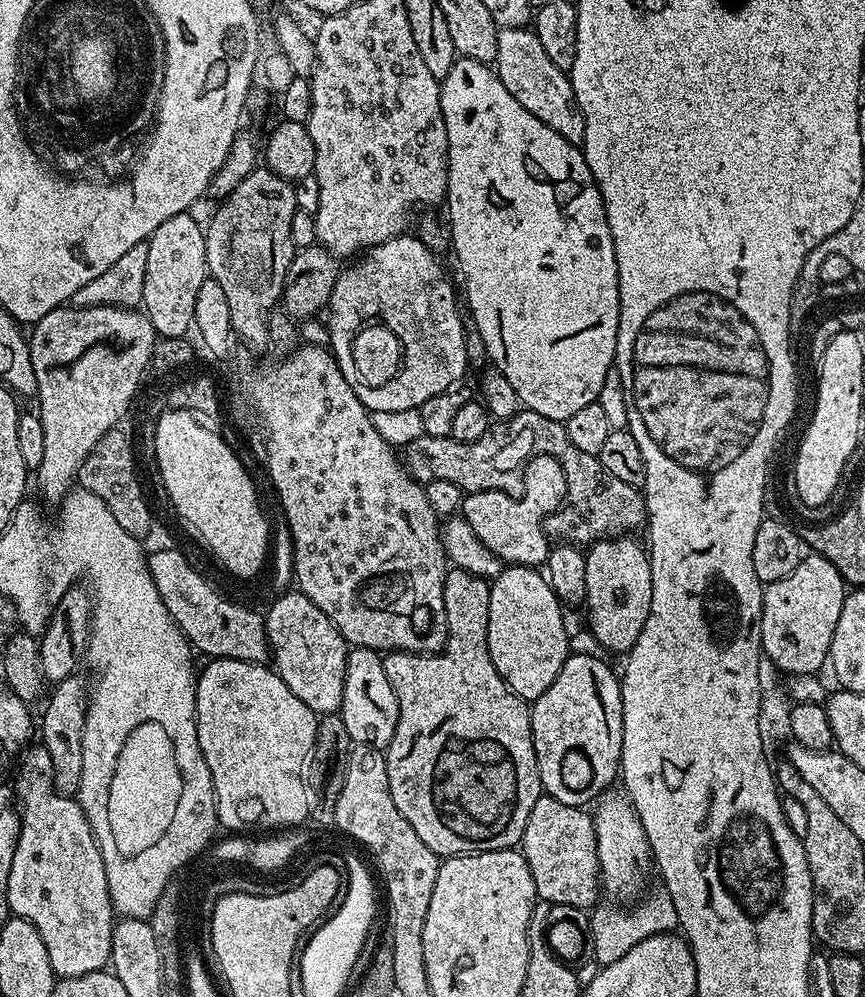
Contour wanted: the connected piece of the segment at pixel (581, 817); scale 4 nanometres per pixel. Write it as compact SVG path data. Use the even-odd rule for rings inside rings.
M542 794L526 818L526 830L518 845L530 866L539 899L547 904L561 904L591 909L602 893L598 838L594 834L592 812L583 807L566 806L558 798ZM596 900L596 901L595 901Z

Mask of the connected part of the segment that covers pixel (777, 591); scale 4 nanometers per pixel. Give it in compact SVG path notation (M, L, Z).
M809 554L786 578L767 585L760 623L760 646L767 663L769 660L774 667L788 672L789 677L817 675L819 668L829 663L830 642L845 595L842 574L826 557L815 554Z

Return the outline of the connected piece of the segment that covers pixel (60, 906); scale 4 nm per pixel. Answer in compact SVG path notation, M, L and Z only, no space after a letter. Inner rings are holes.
M32 746L24 752L18 765L18 771L14 776L17 781L16 788L20 791L20 804L24 810L19 813L21 820L21 833L18 837L17 850L14 853L14 862L11 863L9 882L9 910L12 916L20 916L26 922L30 922L42 934L42 942L46 942L46 954L50 954L50 966L57 977L78 978L82 974L101 971L112 959L112 930L114 927L114 909L110 890L106 882L106 866L102 862L100 847L96 841L96 835L92 833L90 822L82 810L79 799L65 796L63 792L57 792L55 784L52 783L52 763L50 754L42 746Z

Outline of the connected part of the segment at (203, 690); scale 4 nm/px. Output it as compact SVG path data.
M213 658L210 662L210 666L206 669L202 669L198 672L196 678L196 729L198 730L198 746L202 750L202 754L206 758L206 766L210 766L210 778L214 782L214 794L216 795L216 819L221 829L227 830L232 834L268 834L273 830L292 830L300 824L303 820L306 820L308 816L308 802L310 799L310 793L304 786L304 780L306 781L306 765L309 763L312 755L312 747L316 741L316 721L318 719L317 713L310 710L310 706L306 706L306 702L302 702L302 698L298 698L298 694L294 694L294 690L290 690L290 686L286 686L286 682L282 682L282 678L273 670L267 663L255 664L254 662L242 662L241 660L221 660L219 658Z

